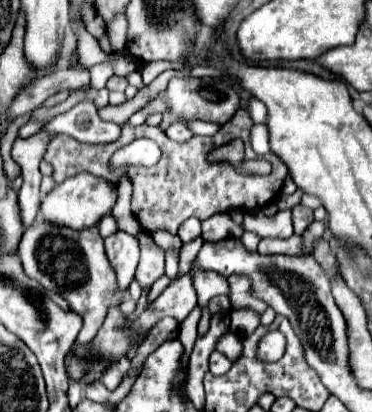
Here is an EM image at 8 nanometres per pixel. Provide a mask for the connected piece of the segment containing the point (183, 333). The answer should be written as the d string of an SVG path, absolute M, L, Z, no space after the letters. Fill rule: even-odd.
M196 307L182 323L180 323L180 335L178 335L178 339L182 341L182 345L184 345L184 357L182 357L182 361L184 363L188 363L188 357L190 357L190 353L192 353L192 345L194 345L194 341L196 341L196 325L198 325L198 321L200 321L200 307Z

